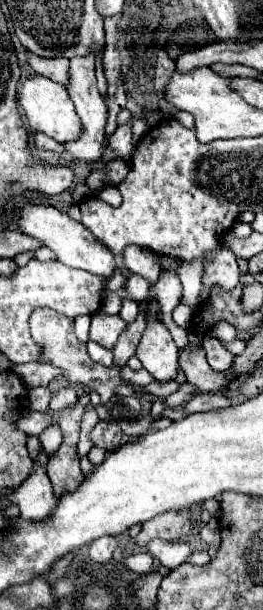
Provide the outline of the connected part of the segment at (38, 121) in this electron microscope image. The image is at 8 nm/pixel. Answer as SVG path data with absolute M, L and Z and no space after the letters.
M32 75L22 83L20 89L20 105L26 111L28 125L36 133L46 133L58 143L76 141L82 135L82 121L74 109L74 103L70 101L70 95L64 85L58 85L42 75Z

